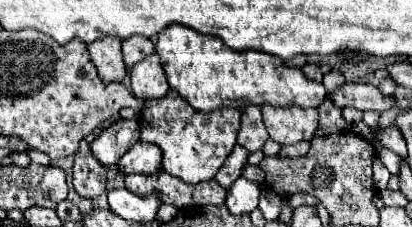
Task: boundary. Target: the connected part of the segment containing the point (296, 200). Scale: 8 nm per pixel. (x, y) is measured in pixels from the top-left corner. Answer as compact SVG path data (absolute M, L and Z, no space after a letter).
M296 193L296 195L290 195L290 197L288 197L288 203L290 203L292 209L296 209L296 207L300 207L300 205L312 205L312 207L316 207L316 205L318 205L318 199L312 197L312 195Z

